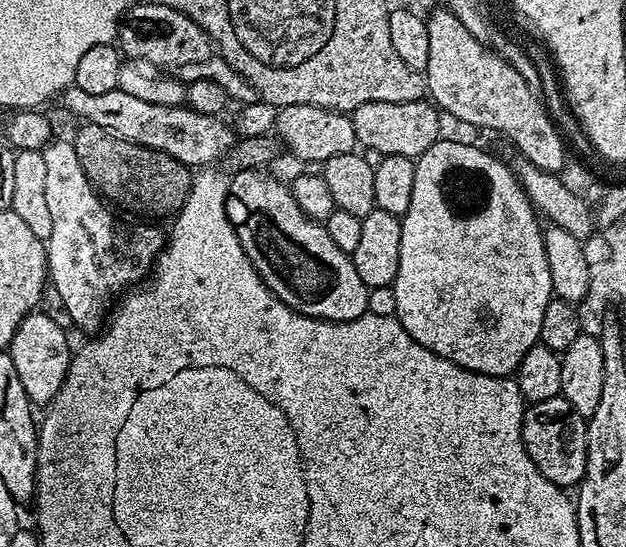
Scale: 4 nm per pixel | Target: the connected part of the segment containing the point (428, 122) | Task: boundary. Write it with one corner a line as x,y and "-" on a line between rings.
419,99
395,103
394,101
370,101
366,105
358,105
350,113
357,144
365,152
377,151
377,156
397,155
413,161
420,158
430,145
441,138
440,119
442,115
431,102

